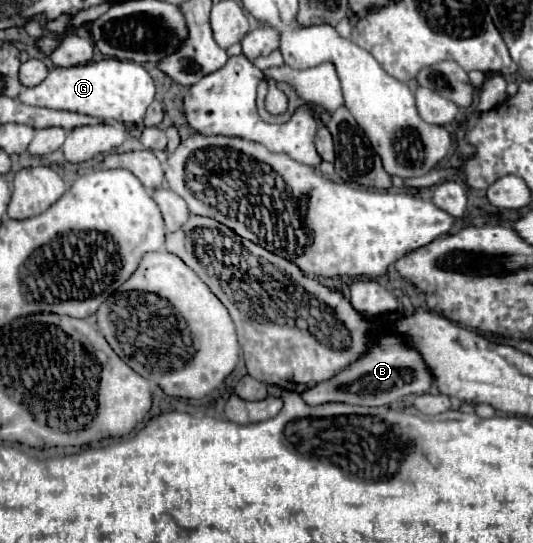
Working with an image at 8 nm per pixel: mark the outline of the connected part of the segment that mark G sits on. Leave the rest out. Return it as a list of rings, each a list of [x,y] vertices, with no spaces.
[[[103,59],[77,67],[53,67],[43,83],[31,89],[23,89],[19,99],[25,105],[49,107],[61,111],[77,111],[83,115],[99,117],[103,121],[119,123],[141,123],[145,109],[155,97],[155,83],[143,65],[135,61]]]

